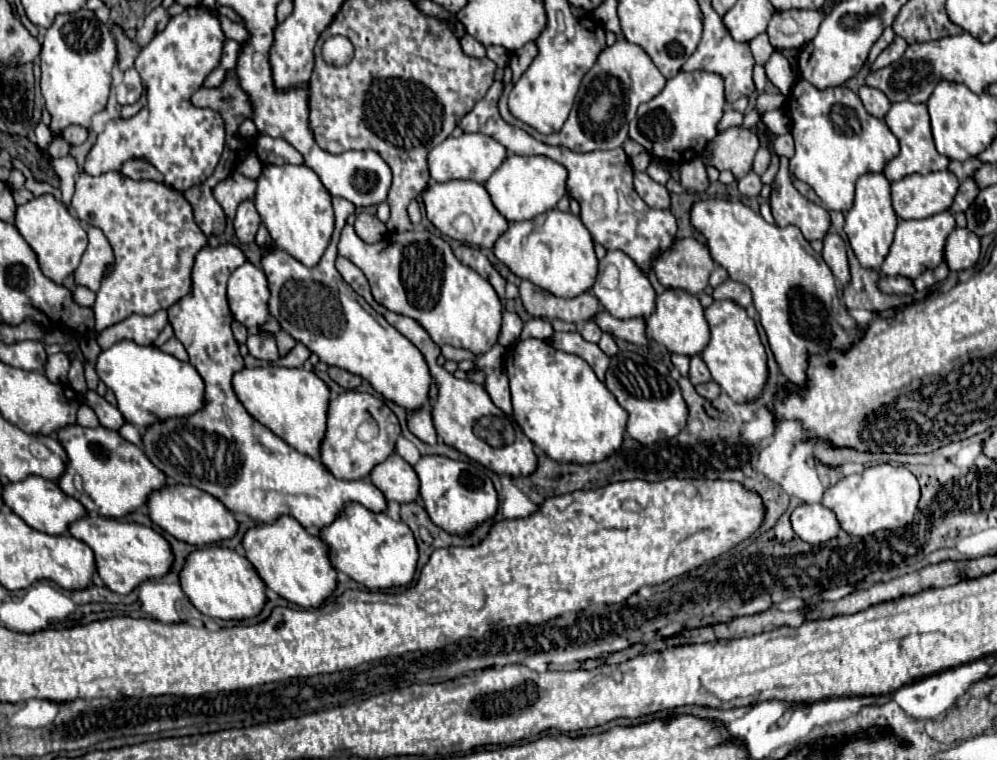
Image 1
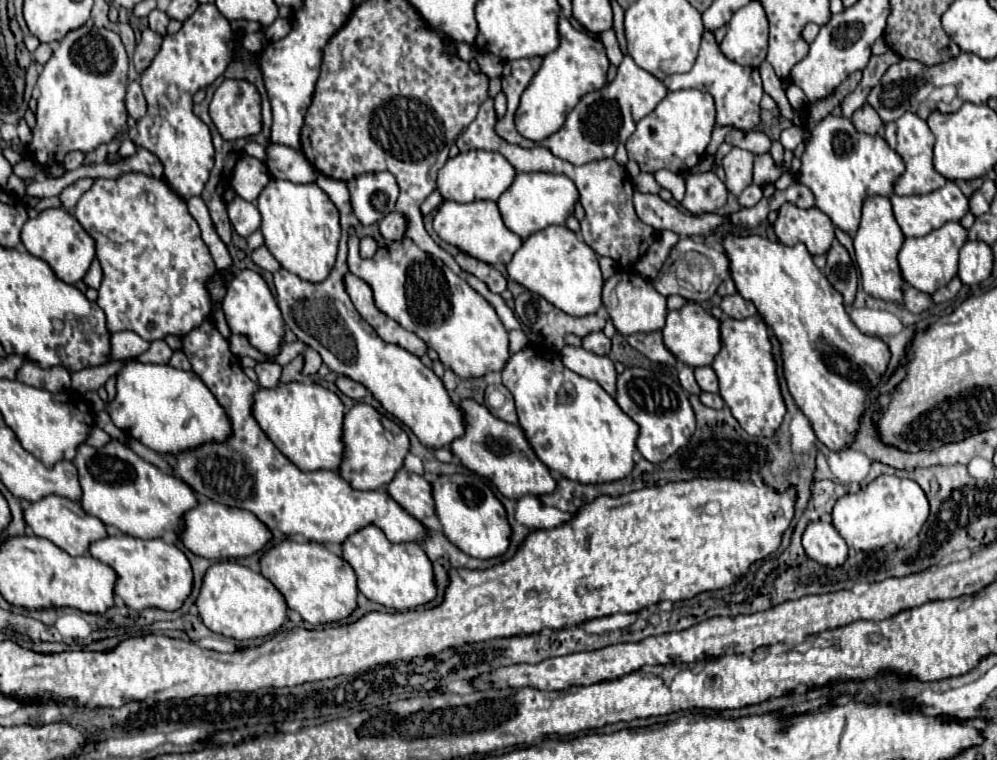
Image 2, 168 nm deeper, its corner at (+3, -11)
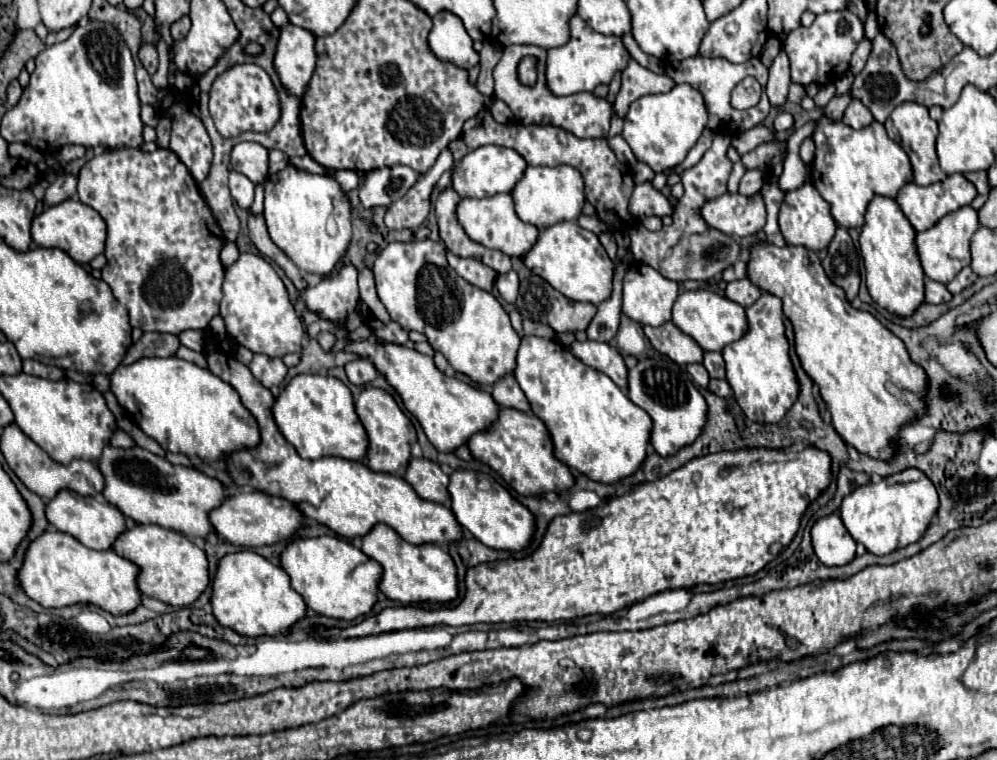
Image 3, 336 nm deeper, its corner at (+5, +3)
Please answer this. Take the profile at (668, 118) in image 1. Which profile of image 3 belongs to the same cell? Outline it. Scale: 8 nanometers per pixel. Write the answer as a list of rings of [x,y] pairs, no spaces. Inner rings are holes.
[[[679,84],[667,94],[651,94],[635,100],[625,116],[621,136],[631,146],[635,158],[651,166],[653,172],[663,172],[685,160],[707,124],[703,96],[689,84]]]

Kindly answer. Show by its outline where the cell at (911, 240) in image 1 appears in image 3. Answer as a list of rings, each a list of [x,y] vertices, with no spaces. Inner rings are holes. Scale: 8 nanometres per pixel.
[[[963,206],[951,214],[947,214],[945,218],[941,218],[933,228],[919,232],[917,234],[917,250],[921,256],[921,266],[925,270],[925,276],[937,282],[951,282],[961,268],[971,264],[971,238],[979,228],[979,216],[977,210],[971,206]]]

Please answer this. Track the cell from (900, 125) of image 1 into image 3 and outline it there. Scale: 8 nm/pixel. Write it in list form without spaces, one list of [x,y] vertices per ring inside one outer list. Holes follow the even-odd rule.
[[[905,102],[901,106],[897,106],[893,110],[893,114],[889,116],[889,120],[885,122],[887,134],[891,140],[895,140],[909,156],[911,164],[913,164],[913,176],[915,176],[915,184],[919,186],[929,186],[933,182],[945,180],[947,174],[939,168],[939,160],[935,154],[935,140],[937,140],[937,122],[929,118],[929,110],[917,102]]]

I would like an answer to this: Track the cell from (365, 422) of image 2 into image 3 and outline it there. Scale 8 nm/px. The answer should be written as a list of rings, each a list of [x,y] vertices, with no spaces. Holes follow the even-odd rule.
[[[365,388],[355,400],[357,416],[369,434],[369,452],[367,462],[375,472],[397,472],[399,466],[407,466],[411,460],[411,440],[417,442],[417,432],[411,420],[403,414],[399,404],[391,394],[381,388]]]

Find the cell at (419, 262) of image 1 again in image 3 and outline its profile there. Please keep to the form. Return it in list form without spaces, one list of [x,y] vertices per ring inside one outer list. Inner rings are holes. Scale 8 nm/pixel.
[[[429,238],[407,242],[407,244],[391,242],[387,248],[383,248],[377,254],[373,264],[375,288],[379,294],[379,300],[387,308],[389,316],[397,324],[401,324],[407,332],[417,330],[425,334],[433,350],[441,352],[457,372],[469,376],[479,386],[493,386],[499,378],[515,370],[515,356],[517,356],[521,338],[513,330],[509,322],[509,314],[503,310],[499,300],[481,288],[473,288],[473,284],[469,284],[457,272],[453,272],[453,268],[449,268],[447,264],[445,252],[447,250],[441,242],[433,242]]]

